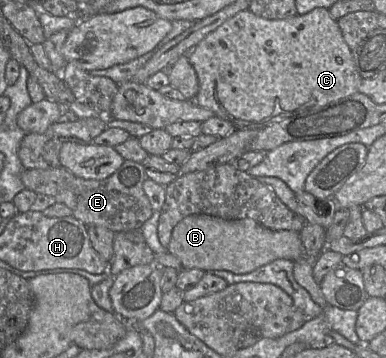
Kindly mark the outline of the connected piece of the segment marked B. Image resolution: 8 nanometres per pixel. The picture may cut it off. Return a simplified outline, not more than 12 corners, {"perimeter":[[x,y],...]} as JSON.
{"perimeter":[[193,214],[166,249],[182,269],[252,272],[303,256],[297,232]]}

